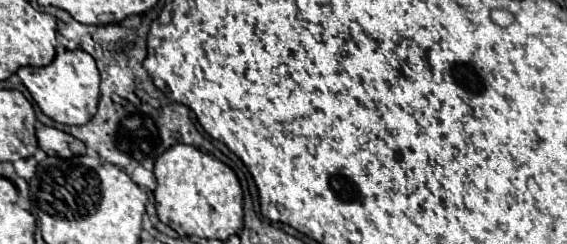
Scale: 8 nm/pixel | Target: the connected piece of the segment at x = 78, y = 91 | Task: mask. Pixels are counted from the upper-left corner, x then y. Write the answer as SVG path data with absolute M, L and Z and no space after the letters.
M82 49L58 53L46 67L20 67L18 77L30 91L40 111L62 125L86 125L96 113L100 73L96 69L96 61Z

